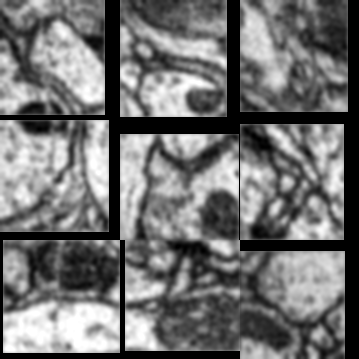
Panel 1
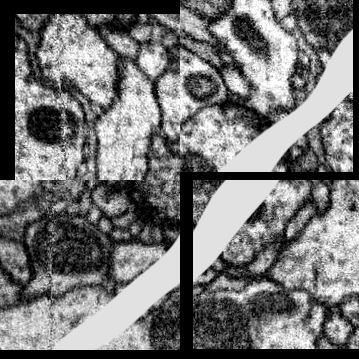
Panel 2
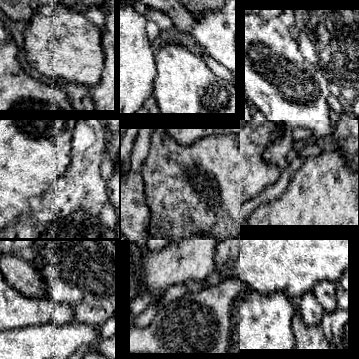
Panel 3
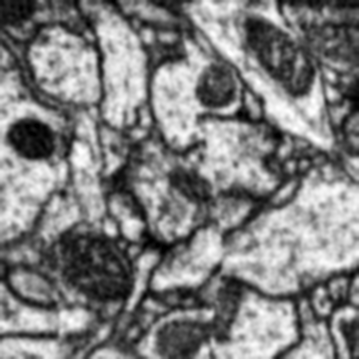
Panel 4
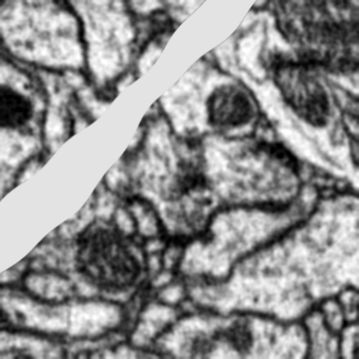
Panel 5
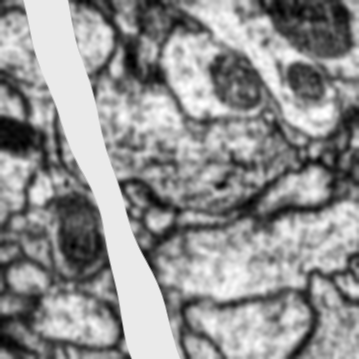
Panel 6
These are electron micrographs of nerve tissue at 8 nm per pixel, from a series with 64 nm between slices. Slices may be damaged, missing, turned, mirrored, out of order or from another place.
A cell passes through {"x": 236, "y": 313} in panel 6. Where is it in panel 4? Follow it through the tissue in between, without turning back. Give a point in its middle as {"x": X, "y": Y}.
{"x": 240, "y": 328}

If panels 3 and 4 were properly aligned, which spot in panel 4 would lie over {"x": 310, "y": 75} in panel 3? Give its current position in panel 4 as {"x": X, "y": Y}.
{"x": 301, "y": 53}

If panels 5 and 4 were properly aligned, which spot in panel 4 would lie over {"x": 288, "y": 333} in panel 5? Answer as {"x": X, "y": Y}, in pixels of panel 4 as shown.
{"x": 273, "y": 307}

